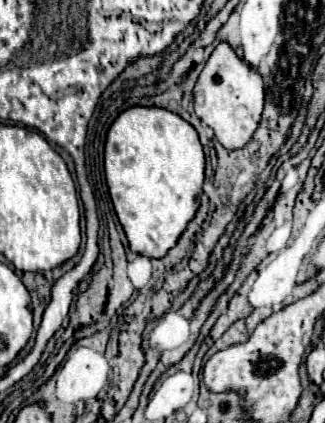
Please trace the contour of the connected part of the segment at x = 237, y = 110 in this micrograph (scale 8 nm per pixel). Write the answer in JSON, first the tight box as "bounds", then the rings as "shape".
{"bounds":[194,45,264,151],"shape":[[[216,45],[194,87],[194,111],[228,151],[242,149],[258,129],[264,109],[264,85],[258,71],[246,65],[230,45]]]}

